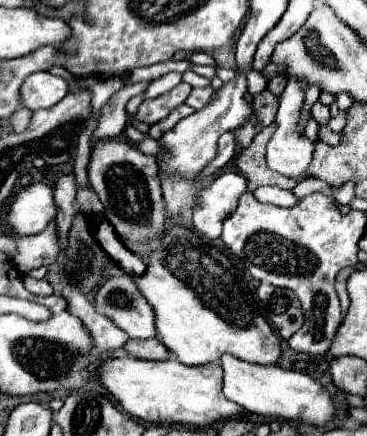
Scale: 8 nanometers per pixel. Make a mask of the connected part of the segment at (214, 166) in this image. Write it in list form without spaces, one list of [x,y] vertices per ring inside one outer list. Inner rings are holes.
[[[224,132],[218,140],[218,156],[216,160],[204,170],[204,176],[212,176],[216,174],[222,166],[226,166],[226,162],[236,154],[236,142],[234,142],[234,132]]]

